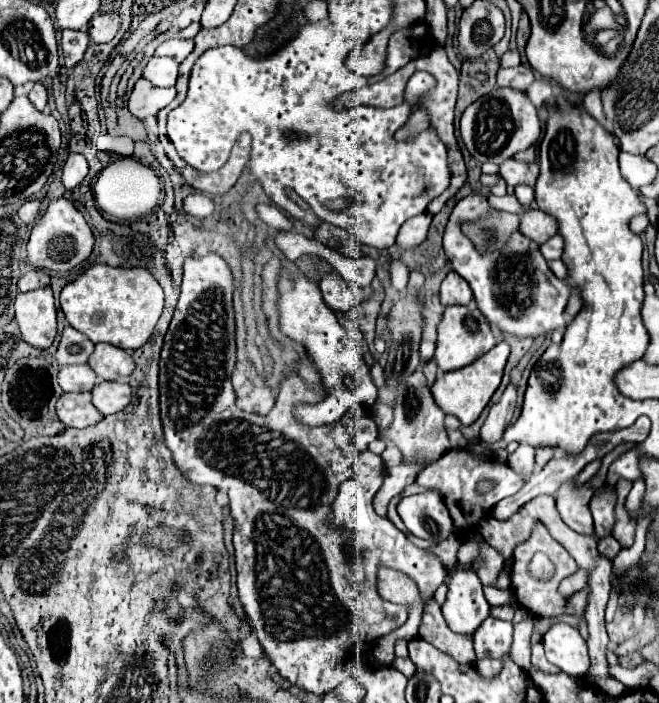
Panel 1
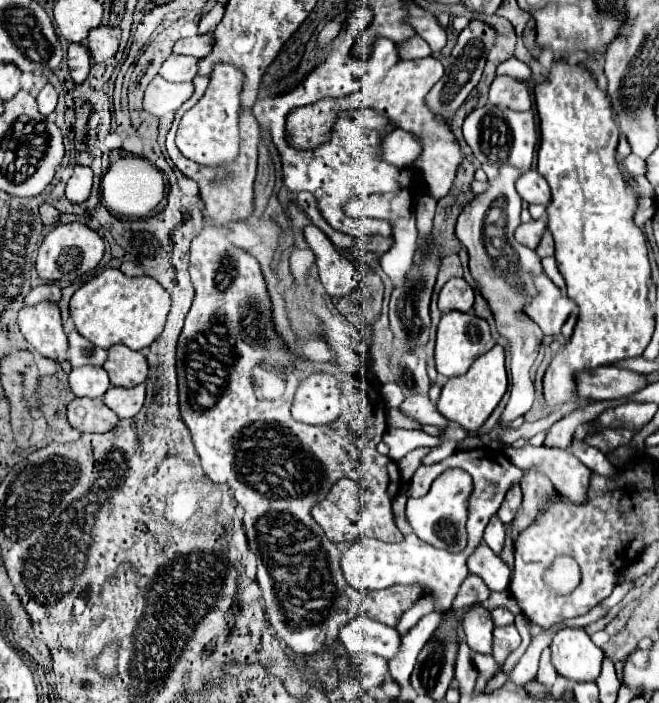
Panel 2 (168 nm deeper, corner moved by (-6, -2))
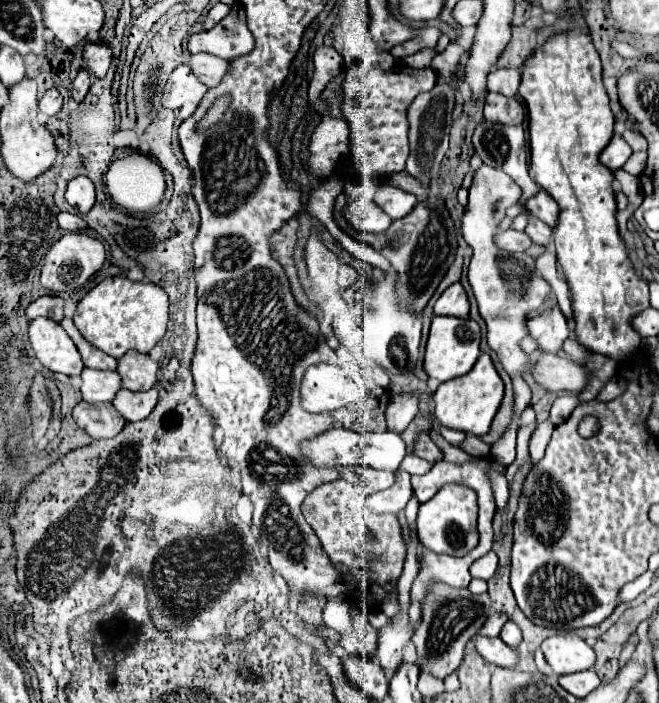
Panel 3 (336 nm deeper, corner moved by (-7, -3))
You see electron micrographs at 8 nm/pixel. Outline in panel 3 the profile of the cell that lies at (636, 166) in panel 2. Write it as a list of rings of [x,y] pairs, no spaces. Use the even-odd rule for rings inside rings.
[[[614,135],[612,141],[608,143],[608,147],[602,151],[600,161],[602,161],[606,167],[610,167],[612,171],[616,171],[616,169],[622,169],[622,167],[624,167],[624,163],[630,159],[630,155],[632,155],[630,145],[628,145],[622,137]]]

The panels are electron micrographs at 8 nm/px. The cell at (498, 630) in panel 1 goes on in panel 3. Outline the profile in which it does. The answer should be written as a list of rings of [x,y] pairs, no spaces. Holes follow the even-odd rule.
[[[508,621],[508,623],[502,627],[500,639],[502,639],[506,645],[510,645],[510,647],[518,647],[520,641],[522,641],[522,633],[520,633],[520,629],[518,629],[516,623]]]

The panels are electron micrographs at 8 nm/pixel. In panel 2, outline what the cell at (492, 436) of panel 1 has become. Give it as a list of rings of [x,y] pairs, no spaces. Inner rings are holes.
[[[501,166],[499,176],[495,180],[489,180],[489,188],[483,194],[477,194],[463,208],[455,228],[457,238],[469,252],[469,272],[481,296],[489,304],[489,310],[497,324],[497,332],[509,342],[513,386],[511,386],[511,398],[501,416],[501,422],[515,420],[517,416],[523,416],[529,412],[533,404],[533,396],[535,396],[529,370],[537,358],[537,350],[543,338],[543,332],[539,330],[539,326],[523,312],[525,306],[533,300],[533,296],[539,294],[539,290],[533,284],[533,278],[541,276],[543,268],[541,268],[541,260],[537,252],[531,248],[519,246],[513,238],[513,232],[519,226],[519,214],[521,214],[521,196],[515,190],[517,178],[519,178],[519,170],[511,166]]]

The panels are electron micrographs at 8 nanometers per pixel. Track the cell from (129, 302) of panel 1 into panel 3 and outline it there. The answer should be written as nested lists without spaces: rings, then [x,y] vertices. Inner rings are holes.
[[[106,277],[80,299],[74,313],[74,325],[88,343],[116,359],[130,349],[148,353],[166,333],[168,295],[156,283],[134,283],[128,277]]]

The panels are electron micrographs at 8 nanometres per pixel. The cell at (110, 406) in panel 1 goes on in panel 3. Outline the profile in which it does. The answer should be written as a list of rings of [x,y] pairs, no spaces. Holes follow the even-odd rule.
[[[154,387],[150,391],[140,391],[140,393],[120,389],[112,405],[126,421],[142,421],[150,415],[156,401],[158,401],[158,391]]]

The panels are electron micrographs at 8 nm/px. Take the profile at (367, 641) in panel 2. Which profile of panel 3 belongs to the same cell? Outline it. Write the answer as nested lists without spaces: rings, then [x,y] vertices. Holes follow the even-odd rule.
[[[330,599],[324,605],[324,623],[340,635],[354,633],[354,619],[350,615],[350,603],[346,599]]]

